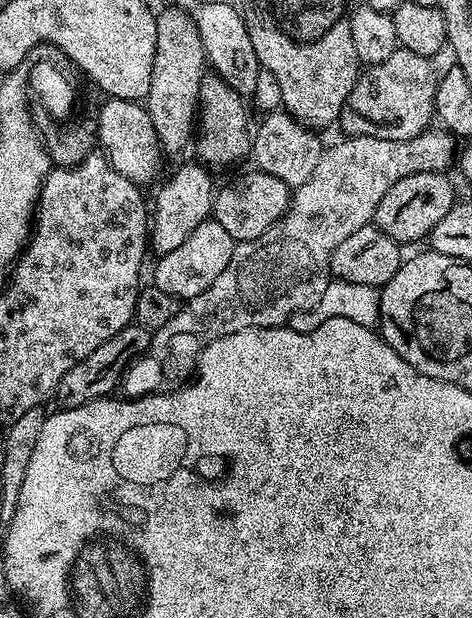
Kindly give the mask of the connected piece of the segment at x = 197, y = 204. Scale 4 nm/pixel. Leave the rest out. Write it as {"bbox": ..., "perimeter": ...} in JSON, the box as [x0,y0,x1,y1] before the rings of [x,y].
{"bbox":[150,163,214,256],"perimeter":[[[203,163],[184,164],[161,186],[160,193],[156,196],[156,208],[154,204],[154,213],[150,218],[150,244],[155,251],[157,248],[160,256],[170,254],[170,250],[182,246],[182,242],[186,242],[186,238],[190,238],[190,234],[194,234],[194,230],[198,230],[198,226],[203,220],[209,219],[213,215],[214,187],[212,188],[210,173],[212,172]]]}

